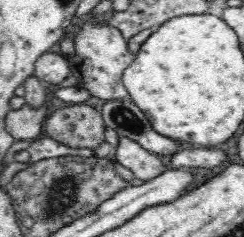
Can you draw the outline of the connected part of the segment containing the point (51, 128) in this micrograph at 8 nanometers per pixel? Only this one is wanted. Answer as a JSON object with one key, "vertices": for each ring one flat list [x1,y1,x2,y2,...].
{"vertices":[[86,104,64,106,44,120,44,134,68,148,96,150,102,142,106,142,106,128,102,112,96,112]]}

